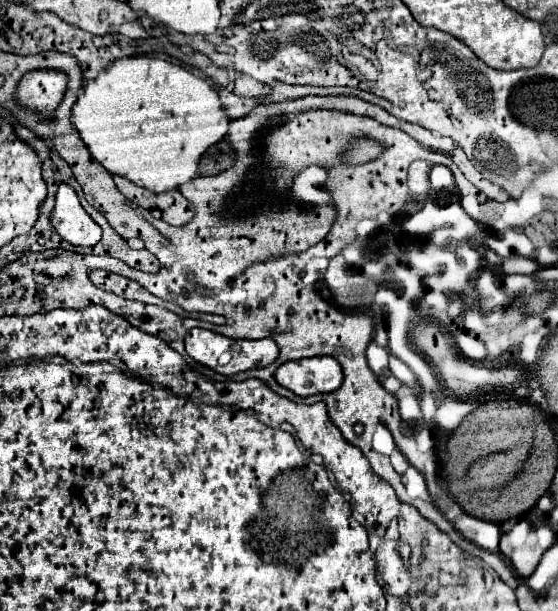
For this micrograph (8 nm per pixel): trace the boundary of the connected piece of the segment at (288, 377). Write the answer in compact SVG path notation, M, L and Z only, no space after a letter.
M321 355L299 361L285 361L275 371L275 379L297 395L309 397L315 393L331 393L339 389L343 383L343 371L333 357Z

